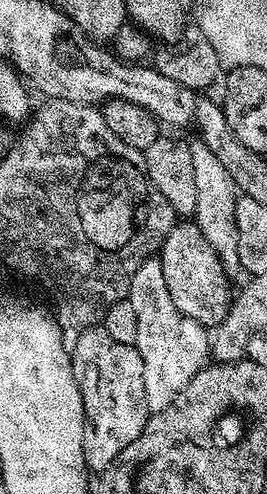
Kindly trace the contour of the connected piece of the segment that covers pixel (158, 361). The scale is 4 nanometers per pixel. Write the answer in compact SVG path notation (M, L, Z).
M150 256L138 264L130 278L127 300L134 306L135 317L139 320L136 348L143 360L145 399L150 411L156 412L167 408L167 404L171 404L171 400L175 400L203 368L210 355L210 335L206 327L175 308L175 300L171 300L171 292L167 292L167 280L163 280L160 257Z

